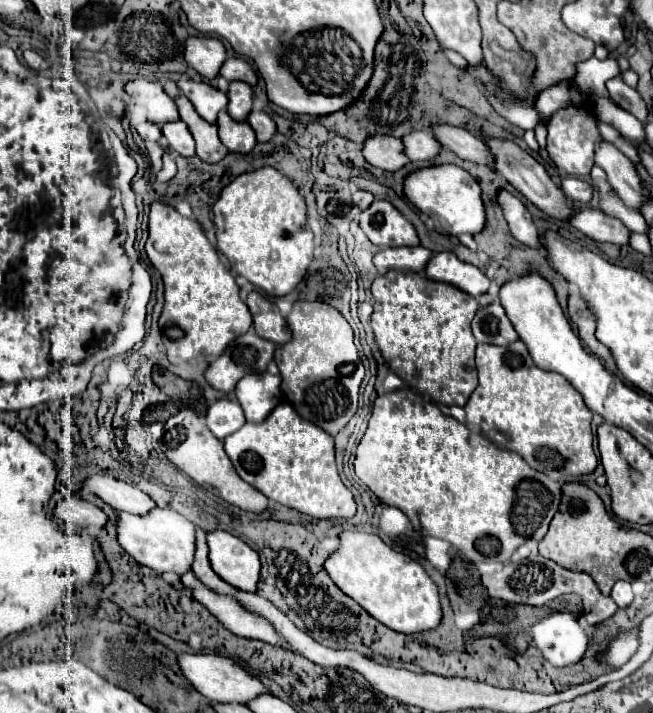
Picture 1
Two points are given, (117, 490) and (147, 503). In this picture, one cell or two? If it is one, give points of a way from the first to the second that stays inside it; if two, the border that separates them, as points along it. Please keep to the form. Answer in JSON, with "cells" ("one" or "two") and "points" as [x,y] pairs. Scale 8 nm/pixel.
{"cells":"one","points":[[130,502]]}

